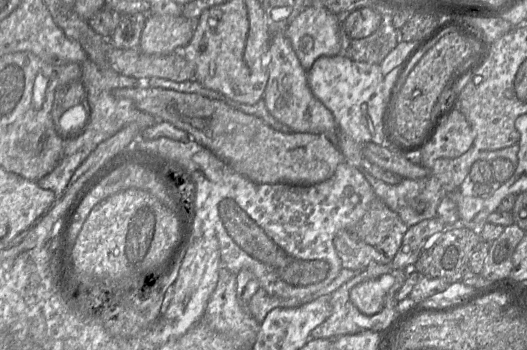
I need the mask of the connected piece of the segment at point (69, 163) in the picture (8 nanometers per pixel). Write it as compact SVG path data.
M89 58L80 64L80 68L82 71L81 80L85 87L87 102L90 107L88 123L77 134L65 136L63 155L60 161L49 174L37 181L39 187L52 190L55 193L55 202L62 199L75 171L98 144L113 136L128 123L136 122L142 130L158 122L153 115L138 110L131 101L119 100L112 94L112 91L117 88L138 86L140 82L137 79L120 74L113 69L103 69Z

